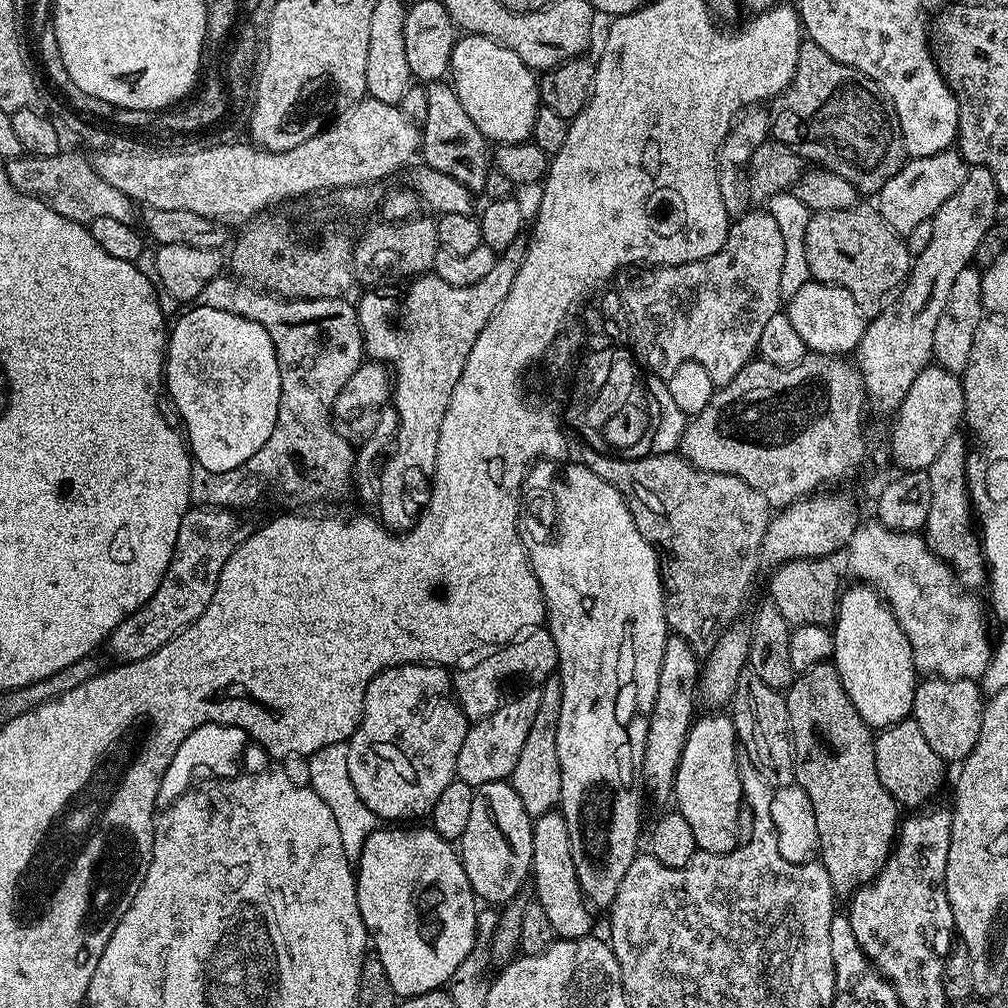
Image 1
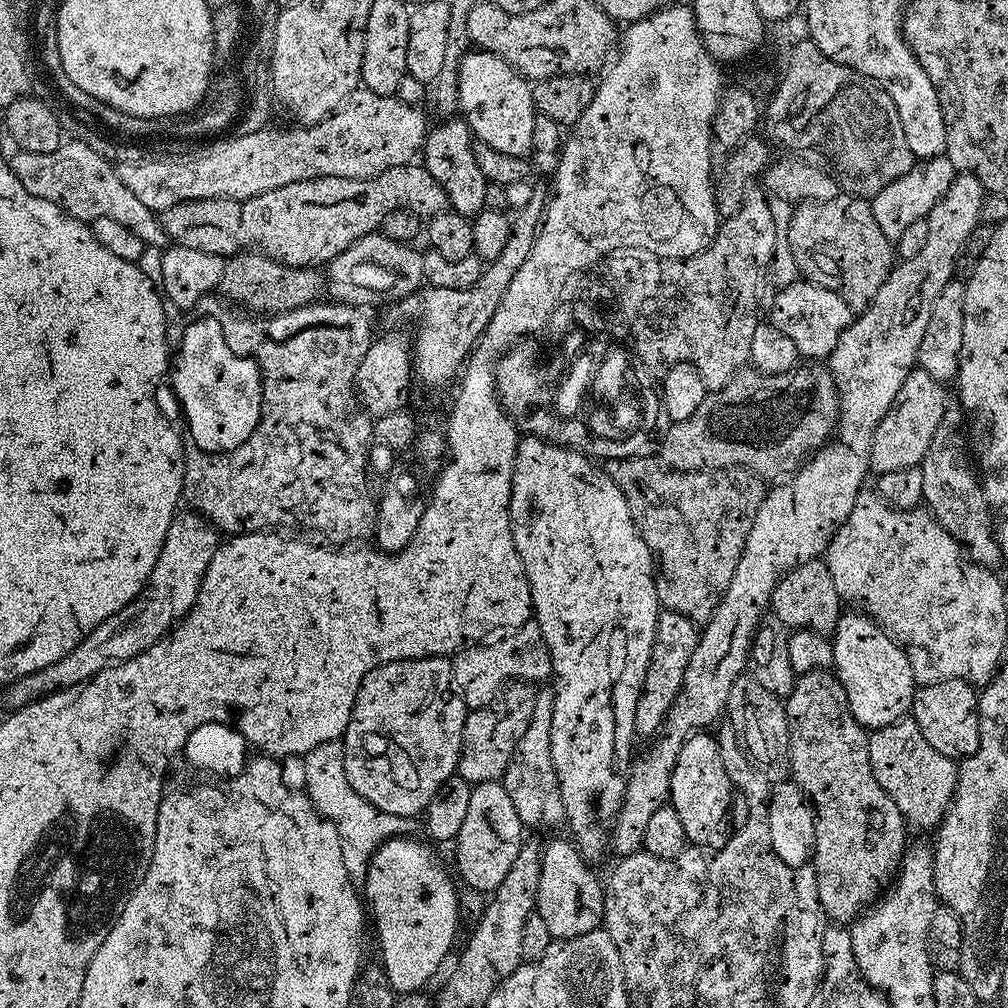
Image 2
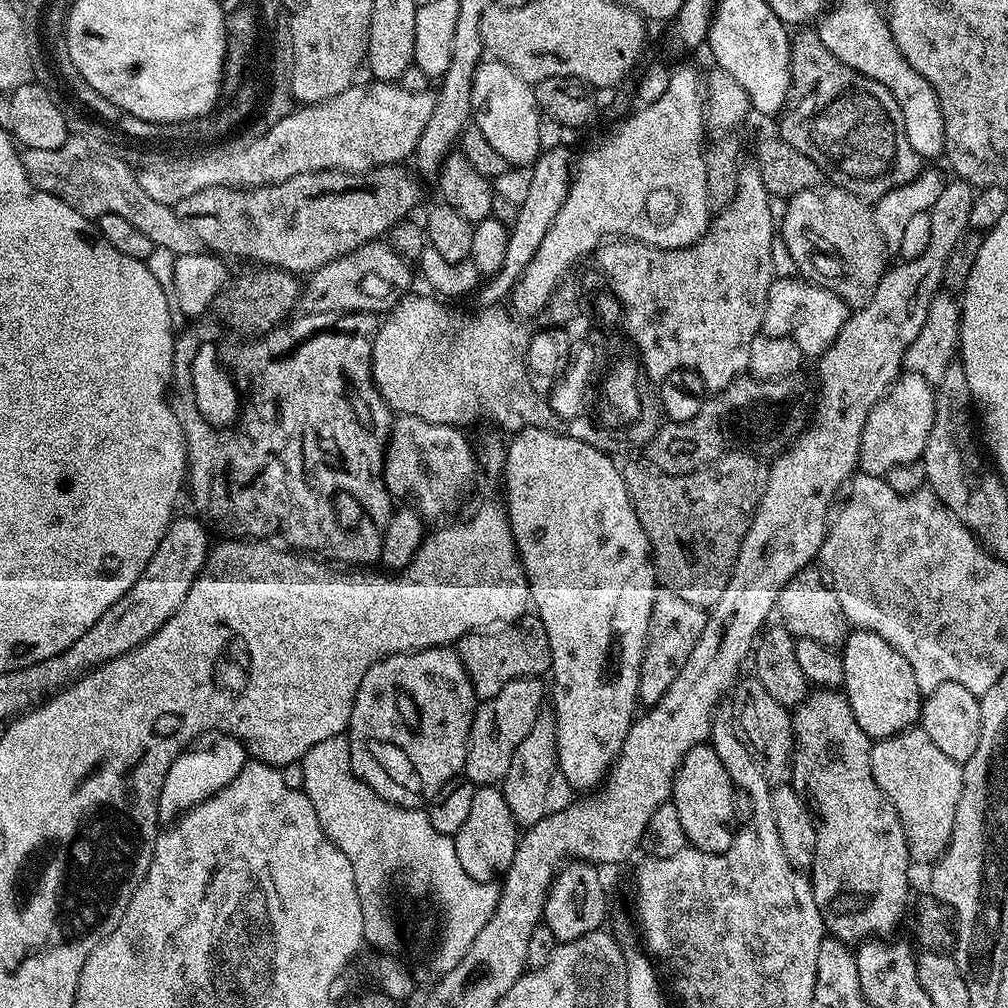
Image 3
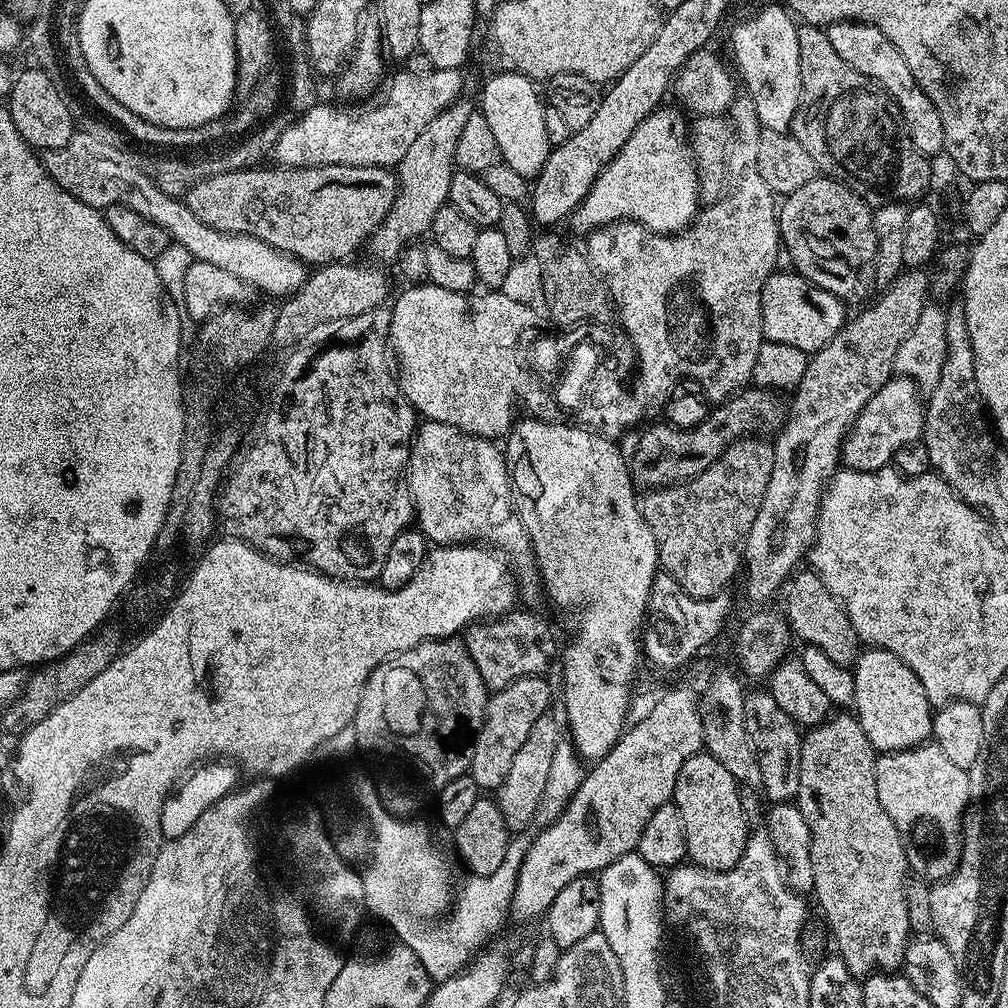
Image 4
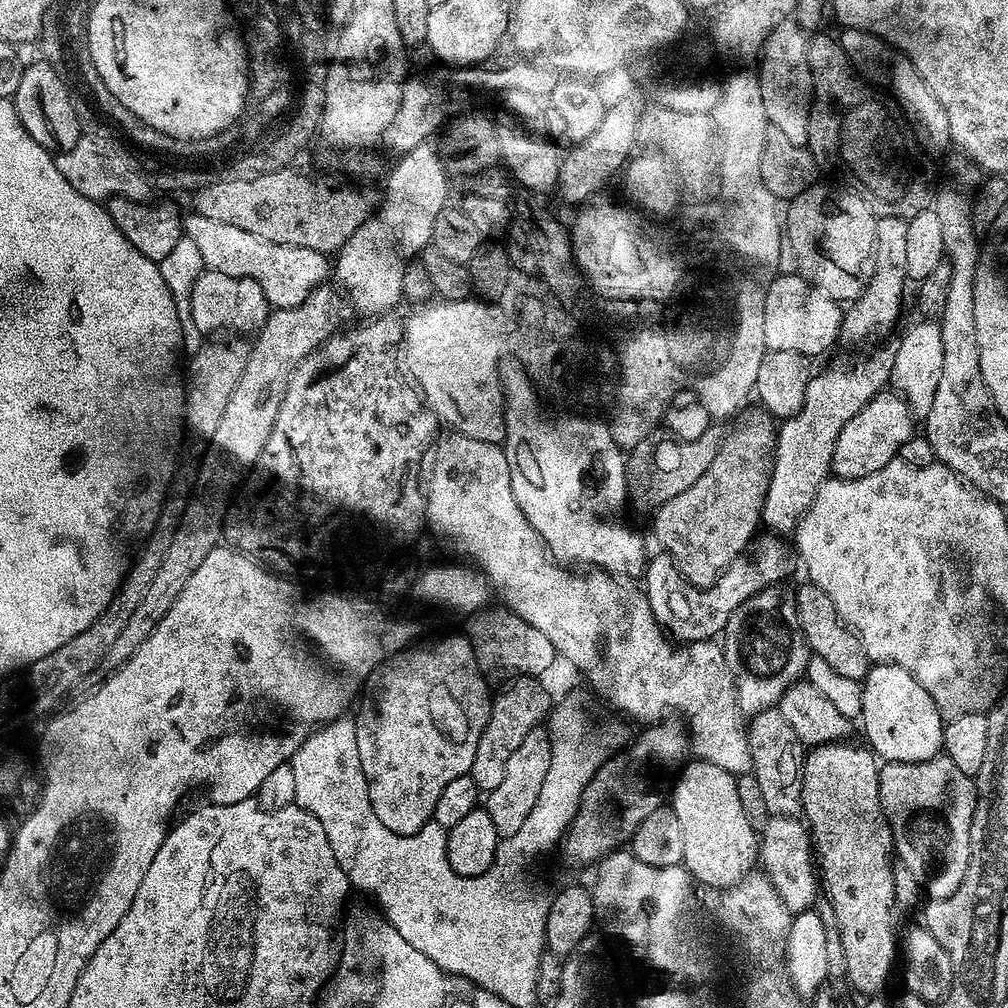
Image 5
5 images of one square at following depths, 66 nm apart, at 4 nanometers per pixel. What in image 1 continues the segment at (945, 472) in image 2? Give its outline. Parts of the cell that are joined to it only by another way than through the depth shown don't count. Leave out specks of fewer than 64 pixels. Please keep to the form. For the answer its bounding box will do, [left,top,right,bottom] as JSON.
[924,434,986,590]

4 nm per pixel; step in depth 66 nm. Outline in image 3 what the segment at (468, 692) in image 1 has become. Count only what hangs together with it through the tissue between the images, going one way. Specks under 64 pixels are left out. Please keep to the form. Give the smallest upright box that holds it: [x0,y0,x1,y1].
[458,614,552,701]

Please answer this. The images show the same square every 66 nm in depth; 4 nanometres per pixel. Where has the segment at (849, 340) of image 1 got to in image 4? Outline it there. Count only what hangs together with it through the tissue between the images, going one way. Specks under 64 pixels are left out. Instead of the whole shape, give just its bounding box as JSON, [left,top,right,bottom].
[762,270,846,354]

